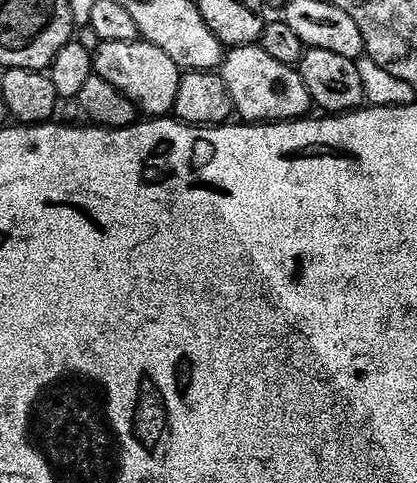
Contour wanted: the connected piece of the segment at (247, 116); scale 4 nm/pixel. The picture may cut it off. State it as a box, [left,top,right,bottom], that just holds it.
[222,46,313,124]

